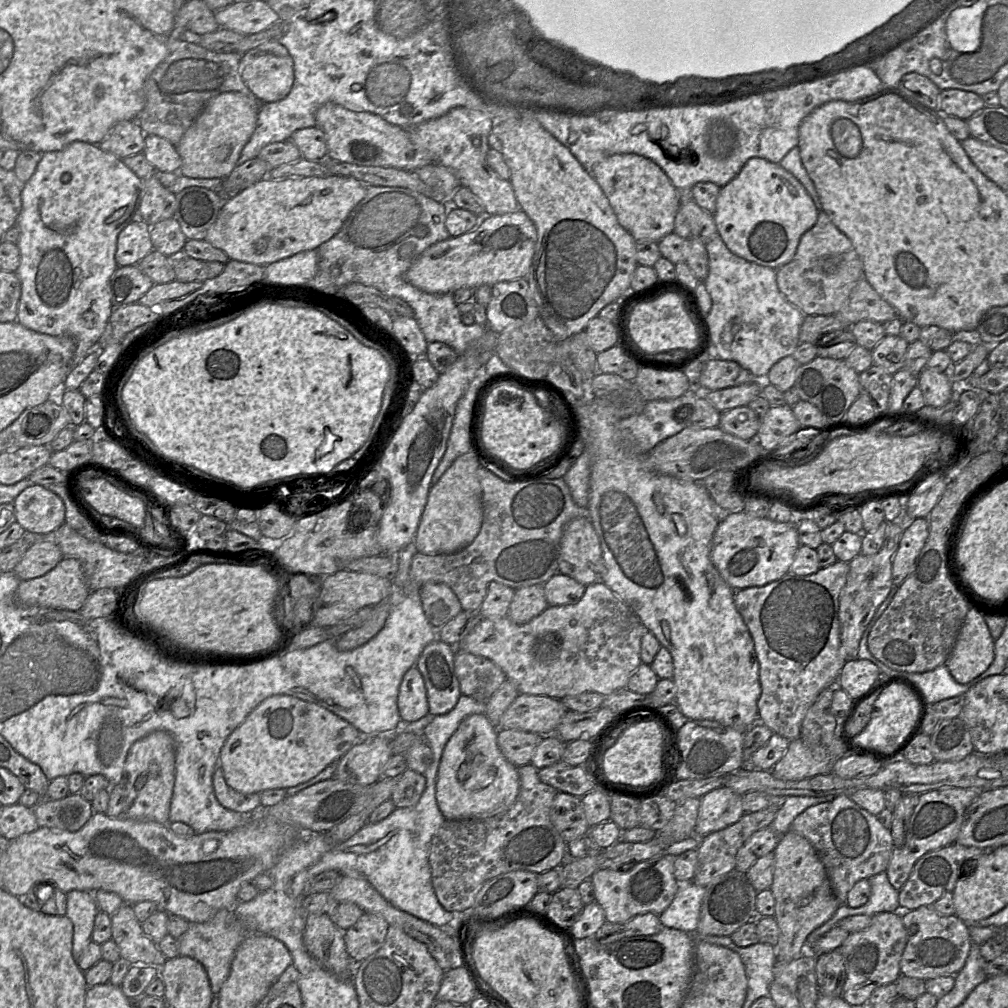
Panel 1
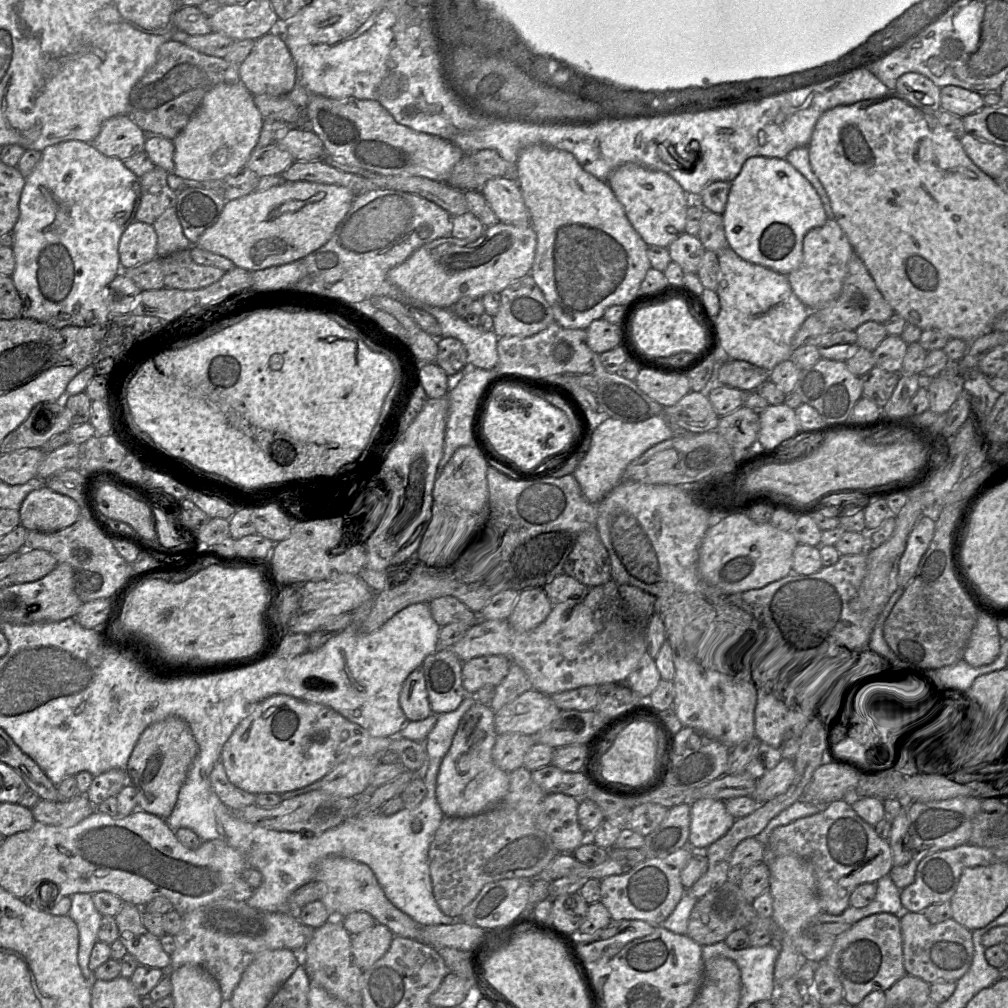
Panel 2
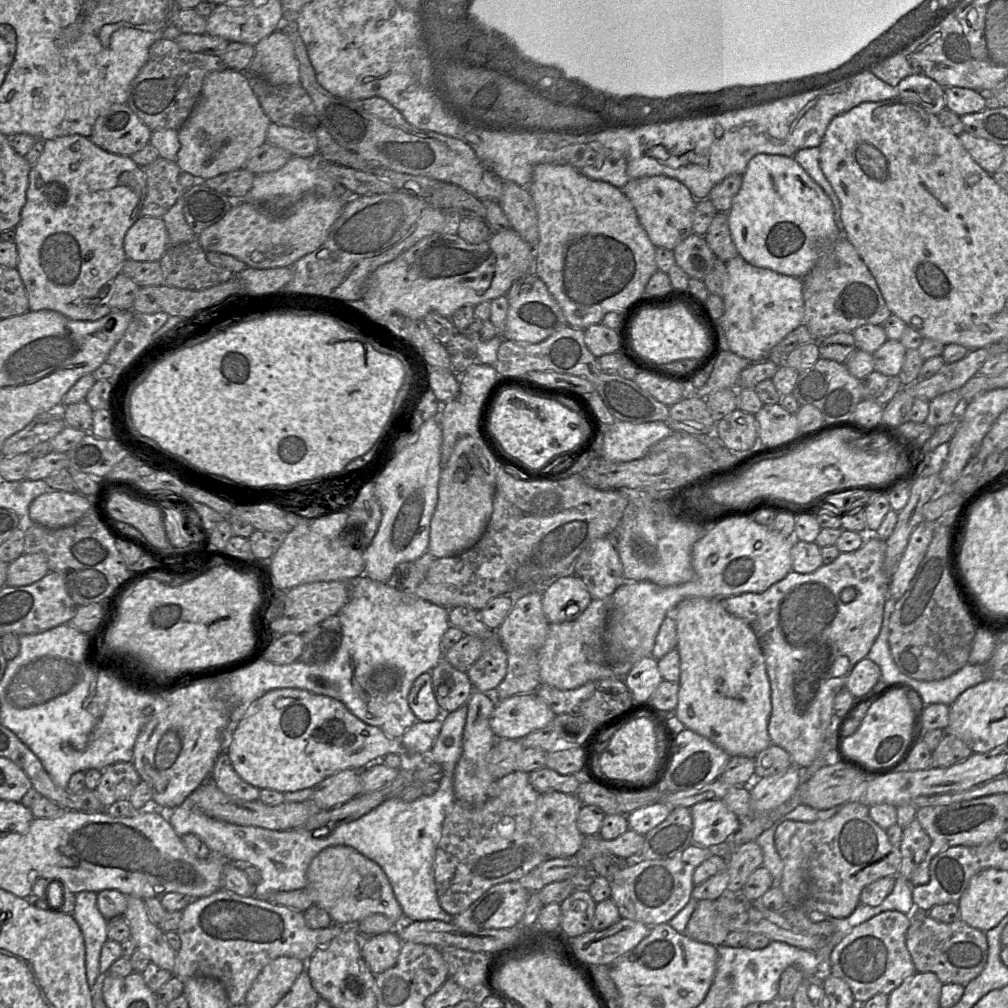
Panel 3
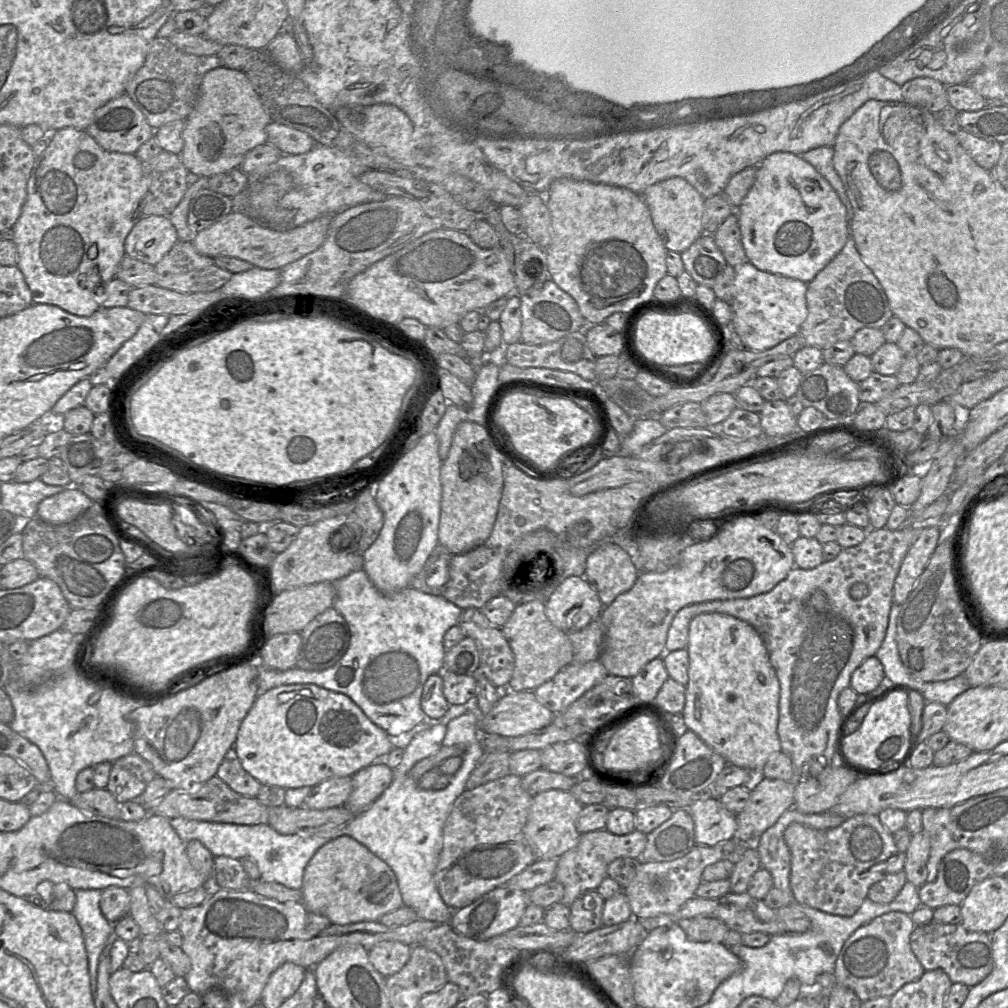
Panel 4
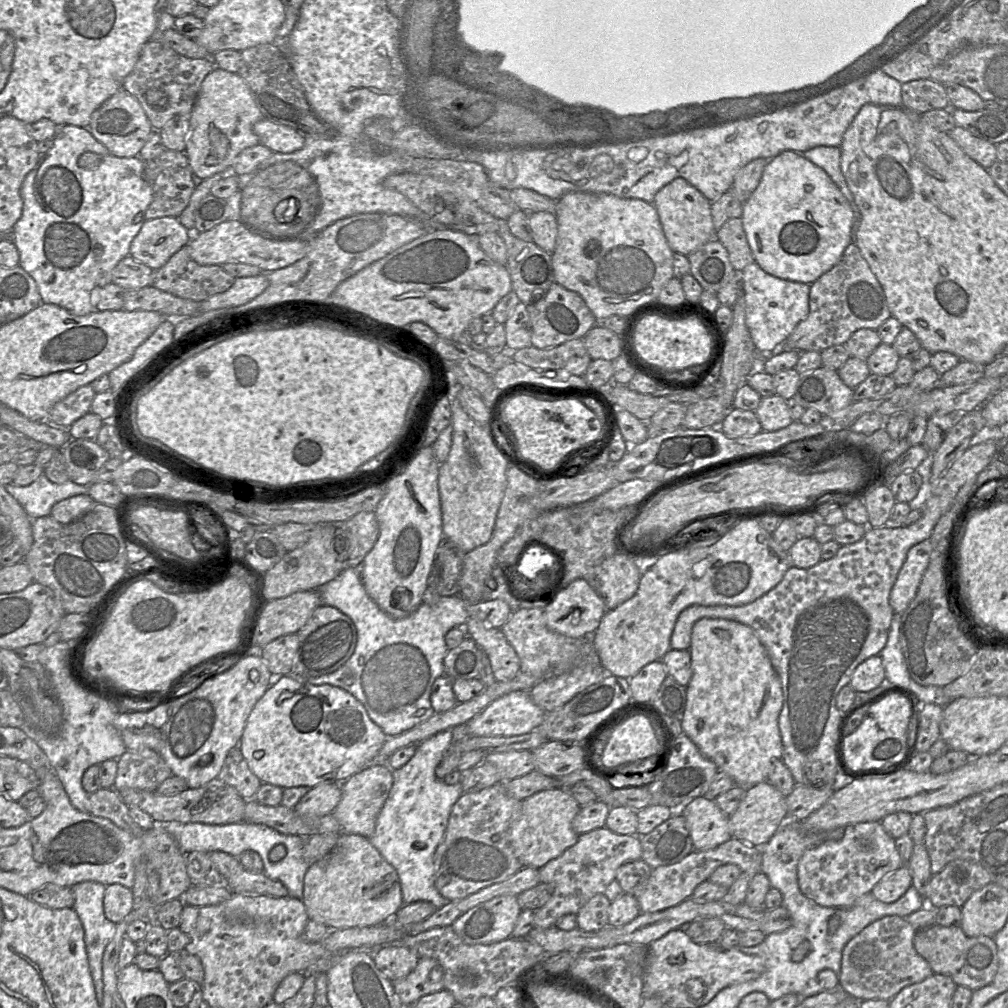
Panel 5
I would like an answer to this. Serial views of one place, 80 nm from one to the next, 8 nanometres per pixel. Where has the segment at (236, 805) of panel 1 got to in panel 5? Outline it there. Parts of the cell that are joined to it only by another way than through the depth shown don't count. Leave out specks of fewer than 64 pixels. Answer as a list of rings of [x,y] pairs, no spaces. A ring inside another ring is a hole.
[[[237,746],[229,751],[217,778],[235,788],[245,800],[254,799],[262,784],[259,778],[255,776],[249,769],[241,749]]]

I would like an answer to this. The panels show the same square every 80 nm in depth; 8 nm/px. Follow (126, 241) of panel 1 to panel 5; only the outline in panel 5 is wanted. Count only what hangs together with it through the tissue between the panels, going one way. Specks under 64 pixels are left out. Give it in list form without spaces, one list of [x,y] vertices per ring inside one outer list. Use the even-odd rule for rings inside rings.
[[[176,217],[146,220],[133,238],[129,255],[151,269],[158,270],[170,257],[189,243],[188,230]]]

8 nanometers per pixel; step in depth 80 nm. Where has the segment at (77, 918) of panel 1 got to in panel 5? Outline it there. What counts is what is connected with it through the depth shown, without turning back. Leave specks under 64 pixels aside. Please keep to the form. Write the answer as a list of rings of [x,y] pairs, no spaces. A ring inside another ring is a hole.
[[[93,881],[80,882],[70,887],[74,896],[73,910],[84,929],[89,968],[100,1005],[103,1001],[102,957],[116,926],[104,914],[105,887],[104,884]]]

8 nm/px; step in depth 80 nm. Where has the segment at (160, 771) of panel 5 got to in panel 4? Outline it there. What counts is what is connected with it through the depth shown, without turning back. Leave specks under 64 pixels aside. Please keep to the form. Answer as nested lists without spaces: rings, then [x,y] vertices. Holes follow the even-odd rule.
[[[132,753],[112,763],[106,789],[118,803],[136,800],[156,776],[149,762]]]

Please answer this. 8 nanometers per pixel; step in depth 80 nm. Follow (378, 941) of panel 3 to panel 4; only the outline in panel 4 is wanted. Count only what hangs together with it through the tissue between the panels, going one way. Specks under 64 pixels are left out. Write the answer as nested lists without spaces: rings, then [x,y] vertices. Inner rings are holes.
[[[382,941],[368,950],[369,961],[386,978],[404,967],[410,958],[411,947],[397,941]]]

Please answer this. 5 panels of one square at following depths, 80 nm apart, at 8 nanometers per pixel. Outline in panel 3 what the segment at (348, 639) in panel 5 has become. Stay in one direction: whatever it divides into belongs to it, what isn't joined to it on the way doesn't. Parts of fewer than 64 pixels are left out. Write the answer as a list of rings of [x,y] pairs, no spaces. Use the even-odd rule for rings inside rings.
[[[332,615],[300,634],[304,647],[299,661],[305,664],[321,664],[329,660],[341,644],[341,623],[338,615]]]

